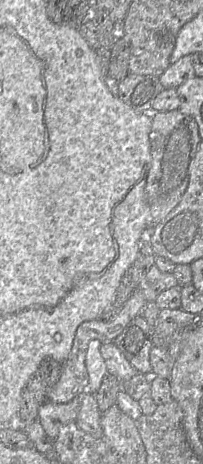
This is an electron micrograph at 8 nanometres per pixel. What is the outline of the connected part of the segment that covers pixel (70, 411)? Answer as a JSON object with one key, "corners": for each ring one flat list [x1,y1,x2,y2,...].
{"corners":[[77,396,66,404,55,404,46,401,38,411,38,421,47,436,56,440,62,426,75,422,80,410,80,398]]}

